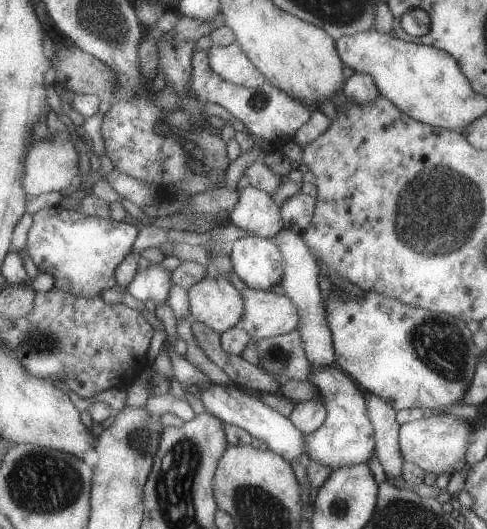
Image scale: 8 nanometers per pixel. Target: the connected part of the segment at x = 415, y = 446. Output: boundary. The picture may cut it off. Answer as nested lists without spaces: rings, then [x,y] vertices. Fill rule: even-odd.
[[[437,415],[420,418],[399,427],[399,444],[405,463],[415,463],[426,473],[453,474],[460,462],[465,462],[467,448],[471,444],[471,421],[453,415]]]

